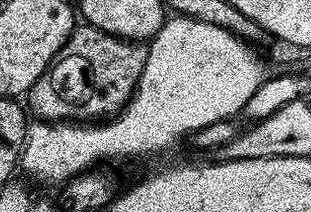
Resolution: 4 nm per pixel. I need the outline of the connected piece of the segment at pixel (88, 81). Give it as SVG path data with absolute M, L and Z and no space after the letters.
M80 24L73 29L66 44L56 55L56 61L49 66L26 95L26 106L41 122L75 122L92 124L97 120L108 120L120 113L132 99L136 85L140 82L142 72L146 68L148 46L140 40L119 38L110 32L100 30L96 26Z

